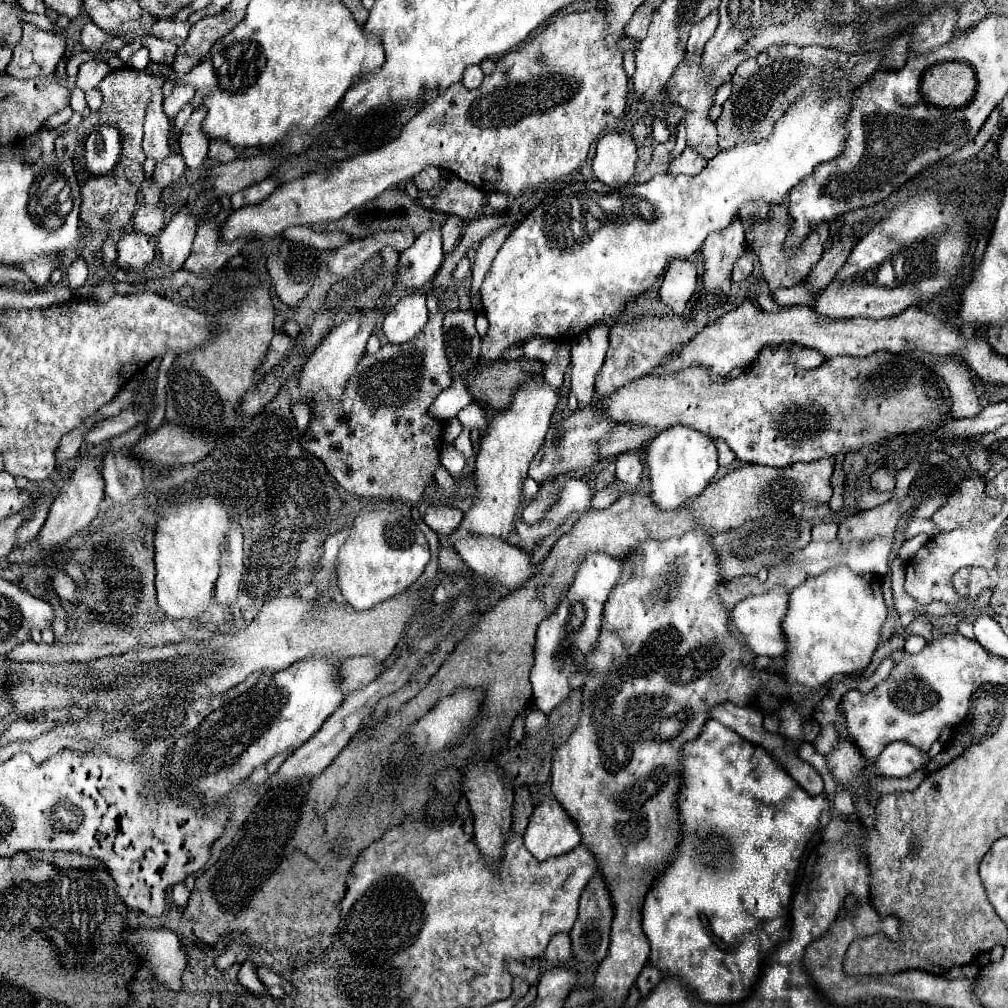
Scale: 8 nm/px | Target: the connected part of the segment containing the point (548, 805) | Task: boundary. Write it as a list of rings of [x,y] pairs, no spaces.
[[[546,797],[534,807],[524,833],[526,849],[540,861],[572,851],[580,845],[580,839],[576,823],[554,797]]]

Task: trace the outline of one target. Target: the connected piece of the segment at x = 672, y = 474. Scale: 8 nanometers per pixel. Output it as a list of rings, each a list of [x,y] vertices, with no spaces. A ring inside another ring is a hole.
[[[674,425],[672,429],[656,435],[656,439],[652,439],[646,449],[646,465],[650,471],[654,503],[662,509],[676,509],[684,501],[700,495],[718,471],[716,459],[718,451],[714,441],[700,431]]]

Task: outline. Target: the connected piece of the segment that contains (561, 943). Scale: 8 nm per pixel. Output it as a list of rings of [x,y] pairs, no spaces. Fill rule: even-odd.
[[[554,933],[548,947],[546,947],[544,957],[552,965],[558,965],[558,963],[564,963],[570,955],[572,955],[572,943],[570,943],[568,933]]]

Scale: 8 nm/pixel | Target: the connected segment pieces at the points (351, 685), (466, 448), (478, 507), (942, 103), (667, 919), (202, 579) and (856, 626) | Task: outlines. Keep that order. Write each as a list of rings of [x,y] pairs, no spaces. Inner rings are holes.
[[[350,657],[342,665],[342,691],[348,695],[354,689],[368,685],[384,671],[384,665],[374,661],[372,657]]]
[[[463,428],[460,437],[454,441],[454,445],[456,445],[456,449],[460,449],[466,455],[466,459],[470,459],[472,453],[474,453],[472,443],[470,443],[470,429]]]
[[[530,377],[516,389],[512,395],[512,403],[508,409],[500,411],[492,421],[490,429],[486,429],[482,437],[482,445],[476,457],[476,481],[478,481],[478,495],[474,507],[464,515],[462,525],[456,533],[478,533],[486,537],[506,539],[512,521],[514,524],[521,517],[528,502],[522,501],[522,481],[528,475],[528,465],[538,453],[544,437],[548,433],[552,413],[560,403],[560,389],[554,389],[546,383],[544,377]],[[518,503],[520,503],[518,508]],[[514,513],[516,513],[514,519]]]
[[[938,63],[922,77],[922,93],[936,107],[958,109],[976,93],[976,77],[968,63]]]
[[[708,721],[704,725],[704,731],[700,737],[684,747],[684,781],[682,781],[682,791],[680,791],[680,819],[682,819],[682,843],[678,847],[678,857],[676,861],[656,879],[654,887],[648,893],[648,899],[644,901],[642,909],[642,927],[646,937],[650,939],[650,963],[658,967],[664,977],[680,977],[684,979],[692,991],[696,993],[698,999],[708,1001],[708,1003],[718,1003],[718,1005],[728,1005],[728,1003],[738,1003],[750,995],[752,983],[758,975],[758,969],[766,955],[780,943],[786,941],[790,935],[788,927],[788,911],[790,911],[790,897],[792,897],[792,883],[796,877],[796,869],[800,863],[800,855],[804,853],[808,841],[818,829],[818,817],[824,809],[828,809],[828,799],[824,795],[812,797],[800,785],[776,763],[772,757],[762,747],[750,745],[746,739],[742,739],[738,733],[732,729],[720,725],[718,721]]]
[[[188,499],[184,503],[172,503],[162,511],[154,535],[154,563],[158,605],[168,617],[196,617],[208,607],[218,579],[218,559],[228,527],[228,513],[220,499]]]
[[[832,567],[816,577],[808,577],[802,585],[790,591],[788,613],[784,619],[784,635],[788,639],[788,663],[784,669],[784,679],[790,685],[790,699],[806,697],[806,693],[819,689],[820,685],[829,682],[834,675],[854,673],[870,663],[878,647],[880,627],[886,621],[882,591],[876,587],[878,583],[872,583],[866,575],[858,575],[848,567]]]

